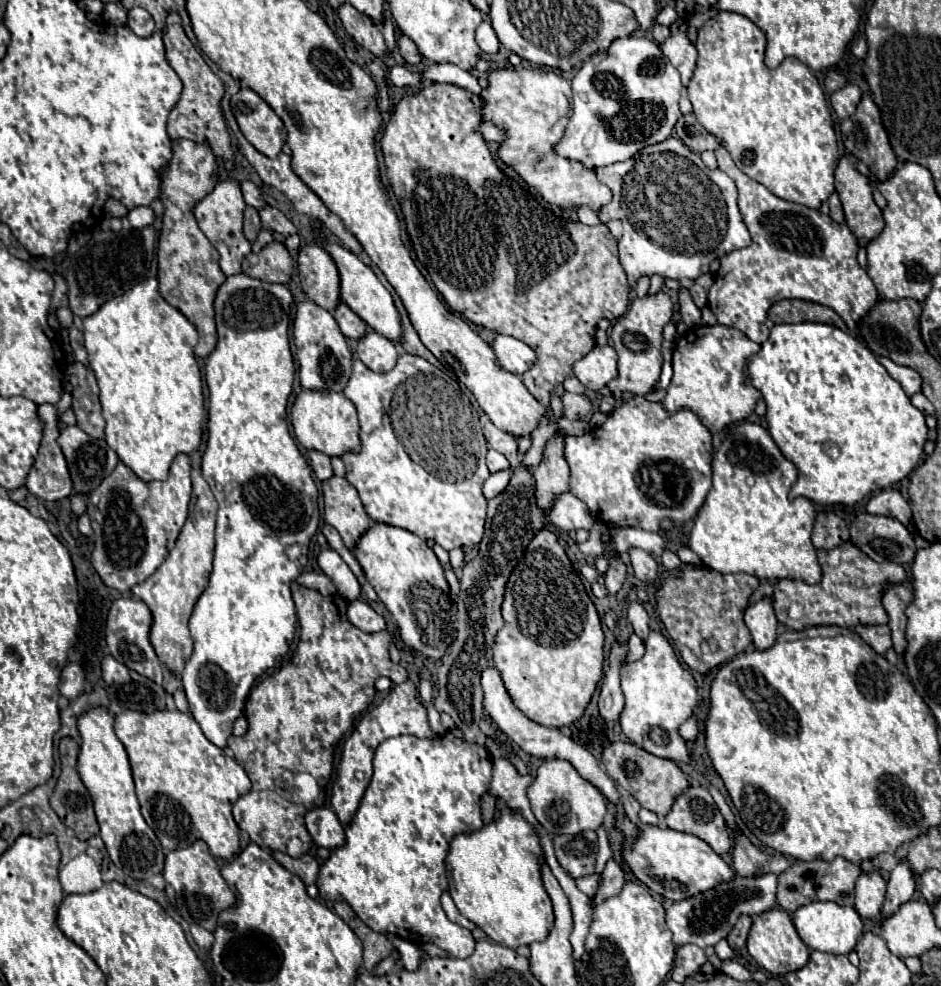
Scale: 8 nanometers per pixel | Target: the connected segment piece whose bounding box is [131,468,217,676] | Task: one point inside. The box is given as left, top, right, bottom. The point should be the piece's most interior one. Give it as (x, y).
(171, 591)

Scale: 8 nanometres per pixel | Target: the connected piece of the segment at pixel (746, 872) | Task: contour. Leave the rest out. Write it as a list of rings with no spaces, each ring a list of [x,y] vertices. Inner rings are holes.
[[[737,834],[733,840],[733,868],[741,878],[753,878],[757,874],[781,874],[791,866],[791,858],[783,854],[765,854],[755,848],[745,834]]]

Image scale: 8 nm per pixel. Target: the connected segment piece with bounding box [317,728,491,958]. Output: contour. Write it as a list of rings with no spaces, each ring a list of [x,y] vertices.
[[[459,728],[455,730],[449,730],[441,736],[433,736],[433,738],[415,738],[415,736],[397,736],[397,738],[387,738],[385,742],[379,744],[379,748],[375,750],[375,758],[373,758],[373,778],[369,782],[369,788],[363,796],[363,804],[359,806],[353,822],[345,828],[345,846],[341,848],[335,848],[335,852],[331,852],[329,860],[323,862],[321,870],[319,870],[319,878],[317,878],[317,888],[319,888],[319,894],[327,900],[333,900],[337,902],[339,898],[345,900],[353,912],[369,926],[373,928],[375,932],[381,932],[381,934],[395,934],[399,938],[405,938],[413,944],[421,944],[421,942],[433,942],[435,946],[439,946],[441,950],[445,950],[451,958],[467,958],[471,956],[471,950],[475,948],[475,940],[473,940],[473,934],[465,928],[461,928],[459,924],[451,922],[443,908],[441,908],[441,894],[447,890],[447,868],[445,868],[445,858],[447,858],[447,852],[449,852],[449,842],[459,836],[459,834],[469,834],[469,832],[475,832],[479,828],[483,828],[483,820],[481,820],[481,796],[485,792],[489,792],[489,784],[491,784],[491,754],[485,746],[481,744],[475,744],[475,742],[467,742],[463,738],[463,732]]]

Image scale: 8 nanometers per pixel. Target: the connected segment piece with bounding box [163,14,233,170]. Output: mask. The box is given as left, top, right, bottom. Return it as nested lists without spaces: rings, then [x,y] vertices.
[[[169,14],[169,18],[167,18],[167,28],[163,32],[163,42],[165,42],[167,62],[171,64],[171,68],[177,72],[177,76],[183,82],[181,98],[179,98],[177,106],[171,110],[169,120],[167,120],[169,138],[171,140],[189,138],[189,140],[197,140],[197,142],[207,140],[209,146],[213,148],[213,152],[219,158],[225,158],[227,170],[231,170],[233,168],[233,150],[229,146],[229,134],[227,134],[223,114],[221,114],[221,106],[219,106],[219,102],[223,98],[223,82],[211,72],[211,68],[205,64],[201,54],[193,48],[193,44],[189,42],[189,38],[185,36],[185,32],[179,24],[177,14]]]

